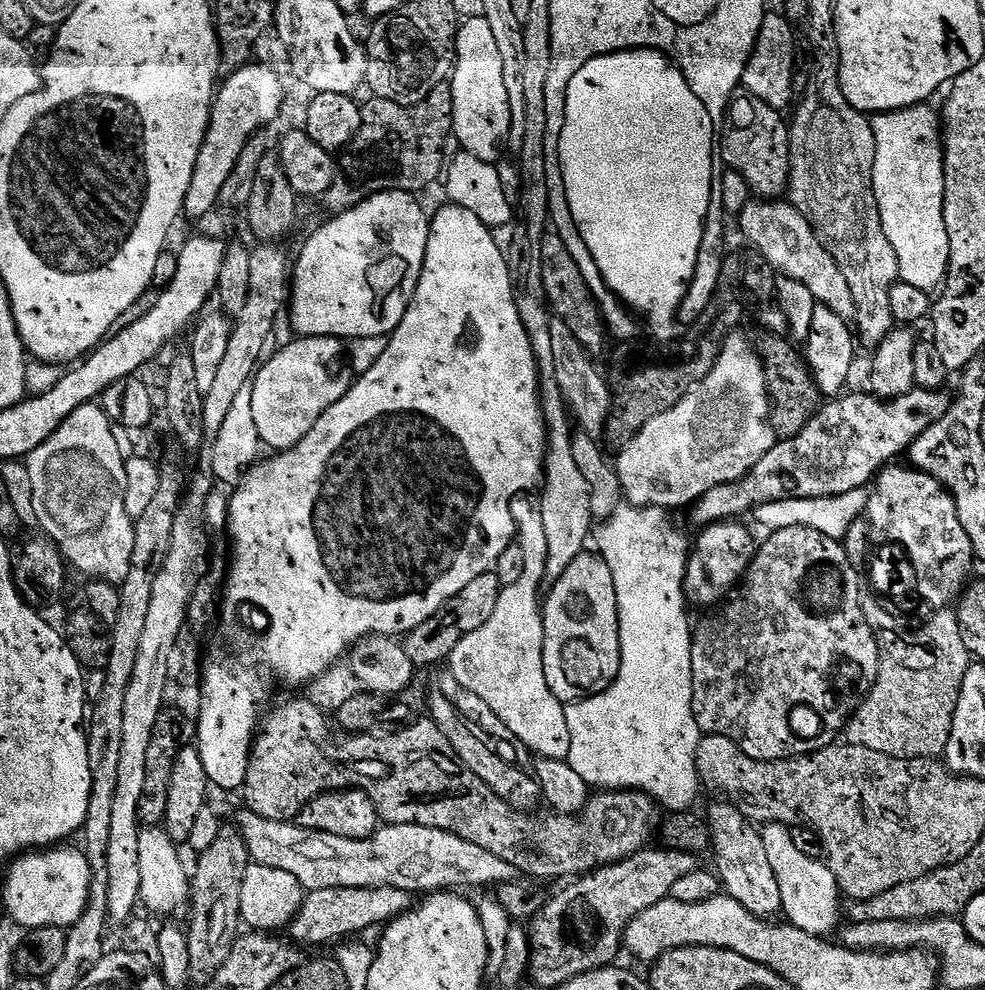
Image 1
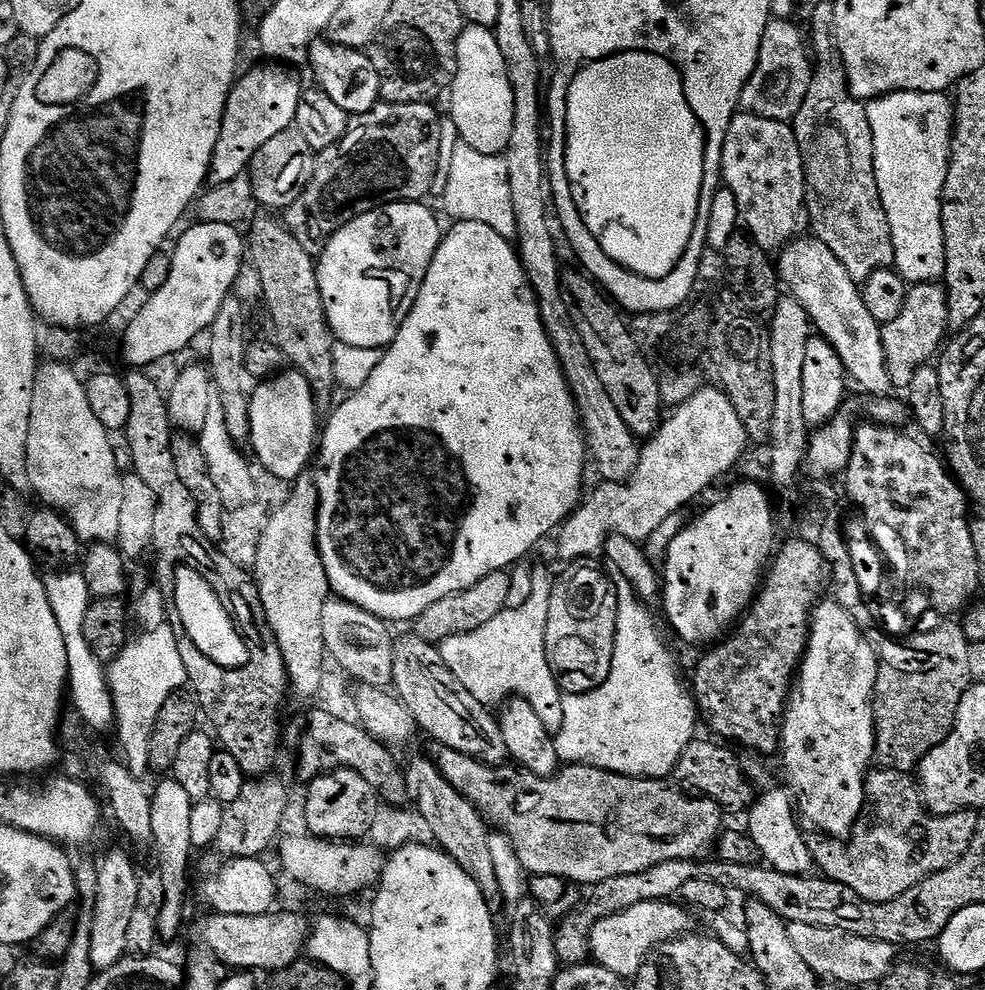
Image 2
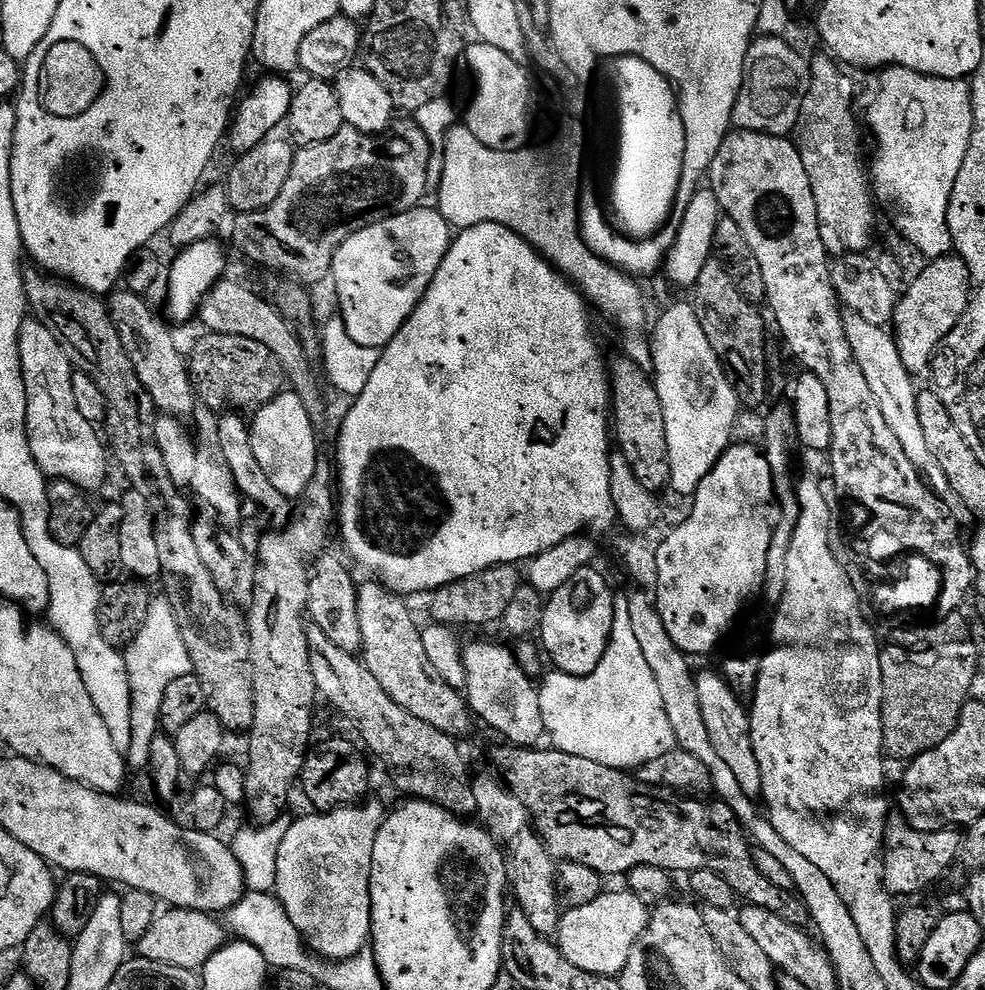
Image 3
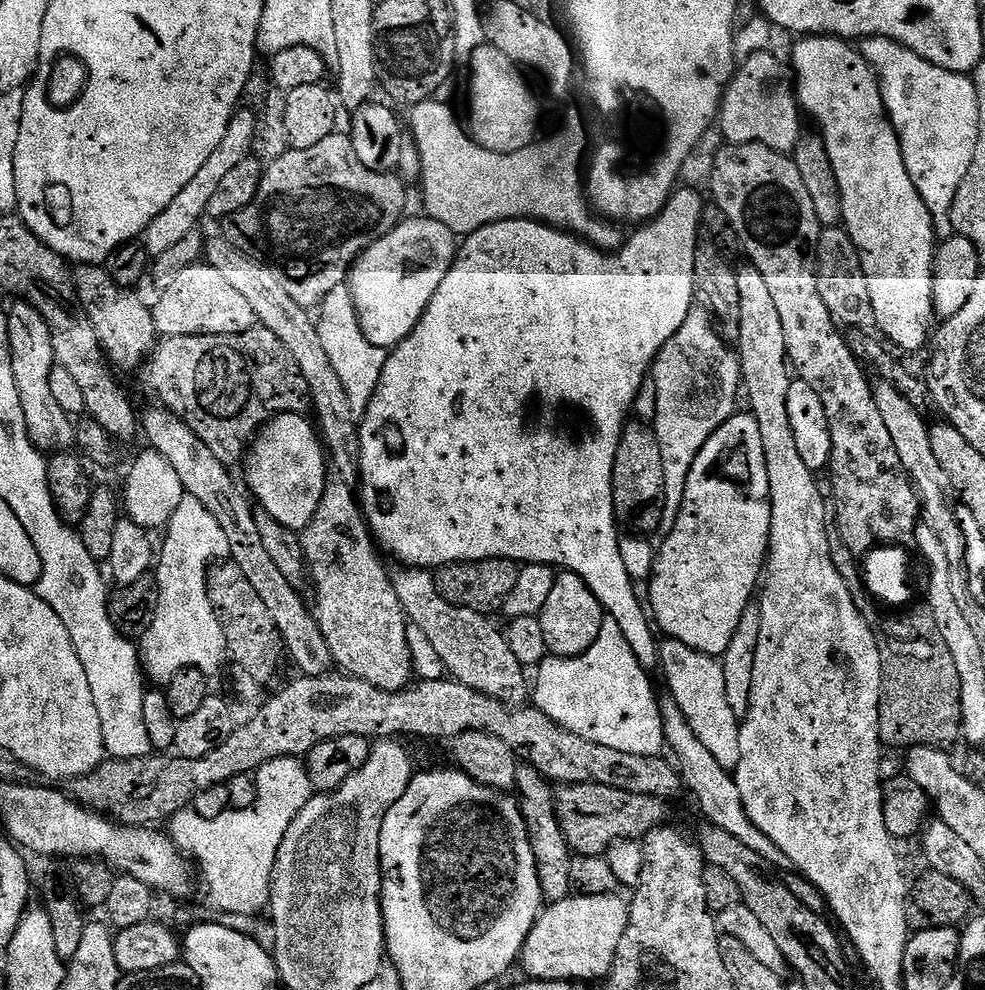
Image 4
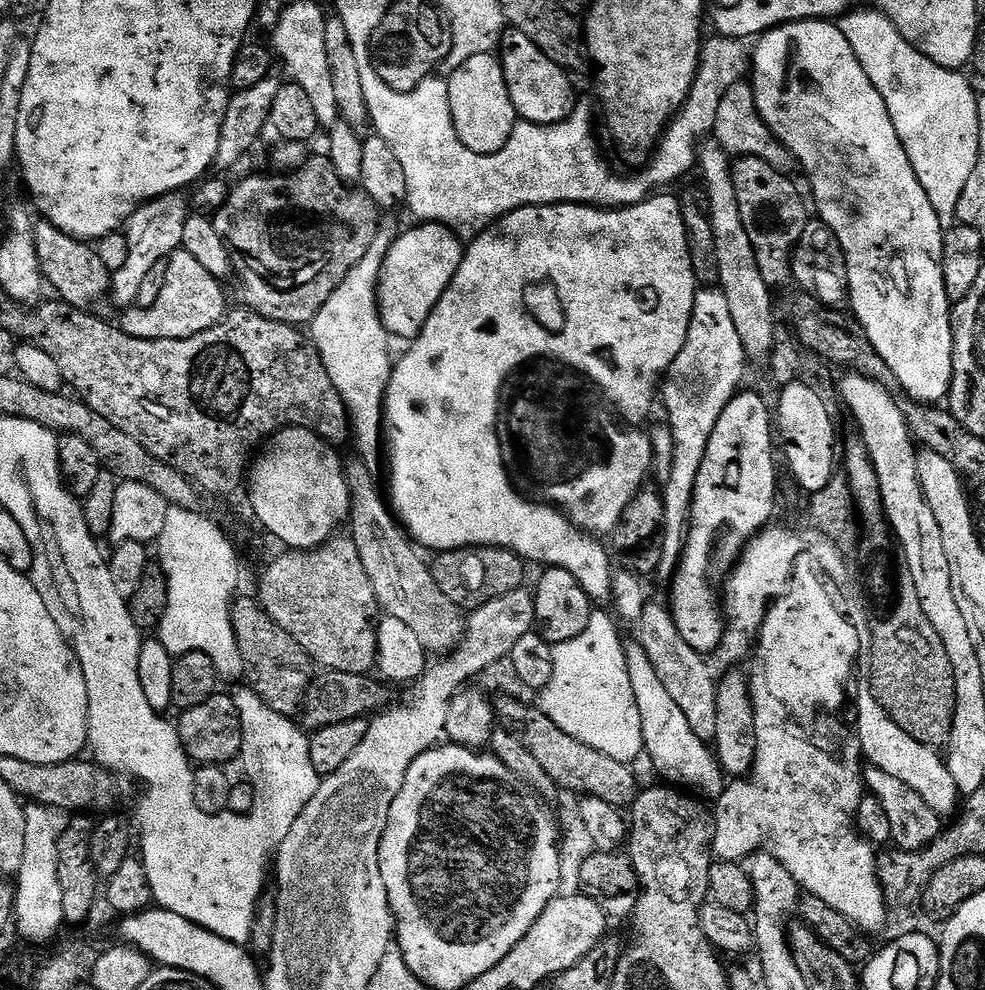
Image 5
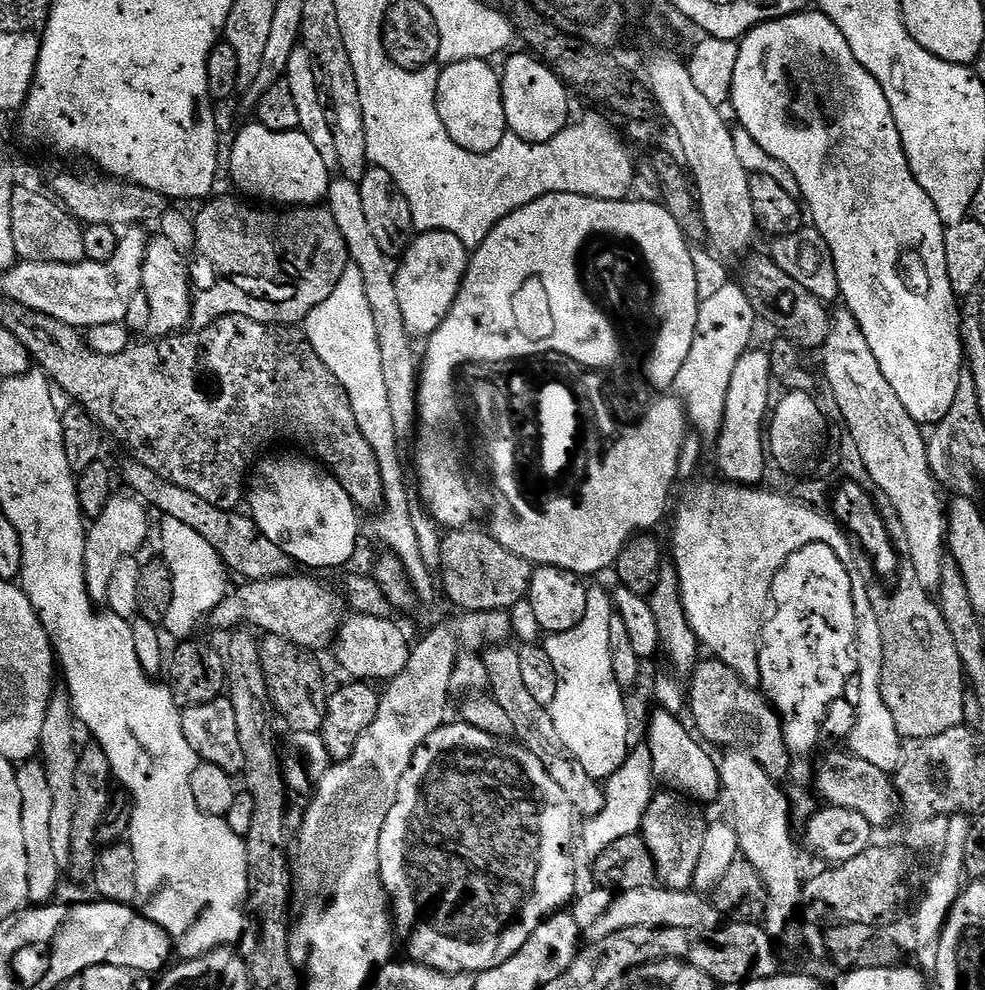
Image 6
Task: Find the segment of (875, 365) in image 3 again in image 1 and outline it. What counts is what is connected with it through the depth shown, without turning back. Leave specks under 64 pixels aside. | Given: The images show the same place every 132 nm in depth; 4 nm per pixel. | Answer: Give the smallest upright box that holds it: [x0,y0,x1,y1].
[738,198,856,321]

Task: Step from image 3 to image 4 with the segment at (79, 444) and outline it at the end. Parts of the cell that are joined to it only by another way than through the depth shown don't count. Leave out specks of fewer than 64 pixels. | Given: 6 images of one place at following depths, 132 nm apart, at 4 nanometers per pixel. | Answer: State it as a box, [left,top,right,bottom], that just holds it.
[7,302,77,454]

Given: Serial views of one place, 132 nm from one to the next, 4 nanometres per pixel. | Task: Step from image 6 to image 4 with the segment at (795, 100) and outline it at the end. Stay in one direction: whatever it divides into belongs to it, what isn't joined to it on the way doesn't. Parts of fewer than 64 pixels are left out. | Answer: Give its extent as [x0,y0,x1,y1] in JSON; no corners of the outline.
[792,36,938,352]

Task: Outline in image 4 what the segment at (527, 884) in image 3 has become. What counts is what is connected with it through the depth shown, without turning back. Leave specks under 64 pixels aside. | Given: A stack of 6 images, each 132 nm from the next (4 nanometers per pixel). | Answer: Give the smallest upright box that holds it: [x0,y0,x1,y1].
[514,766,574,904]

